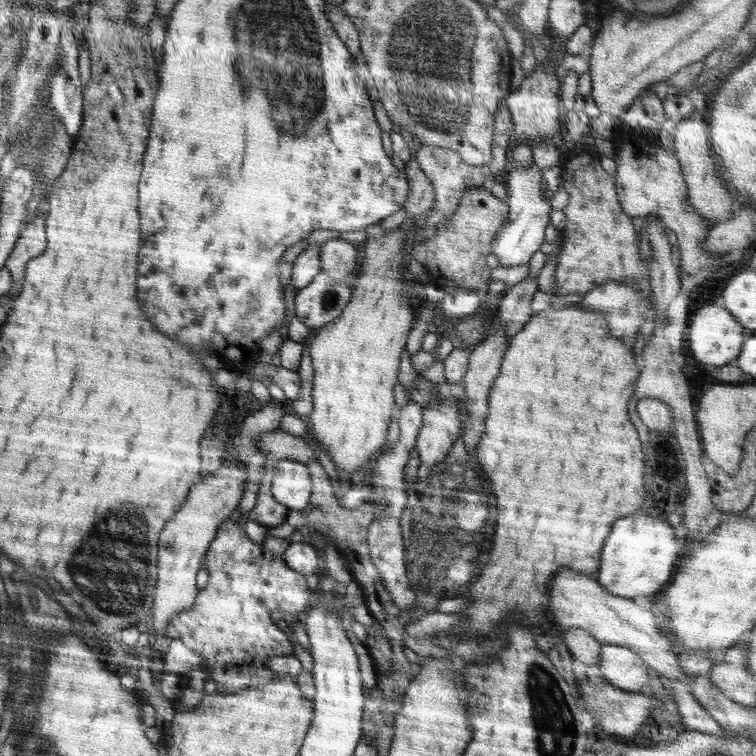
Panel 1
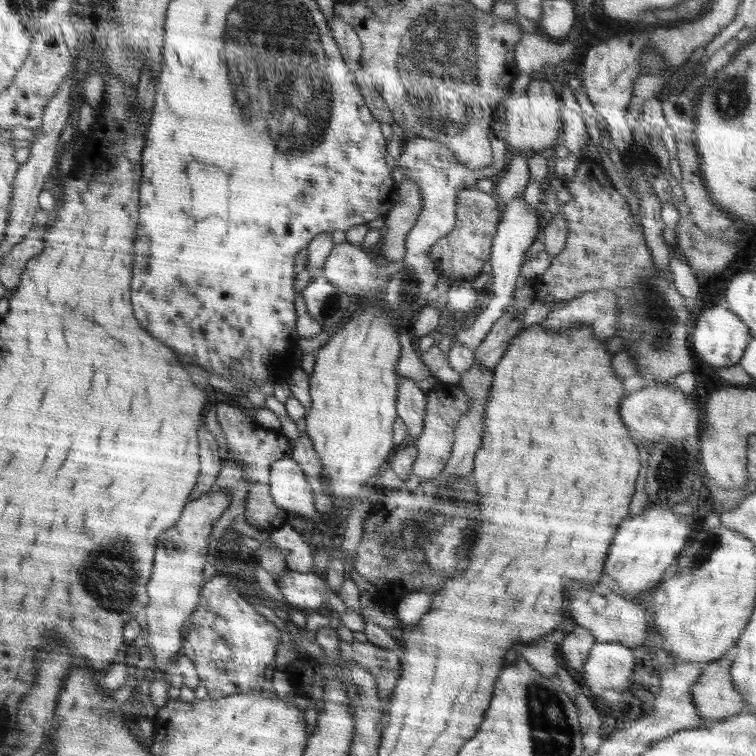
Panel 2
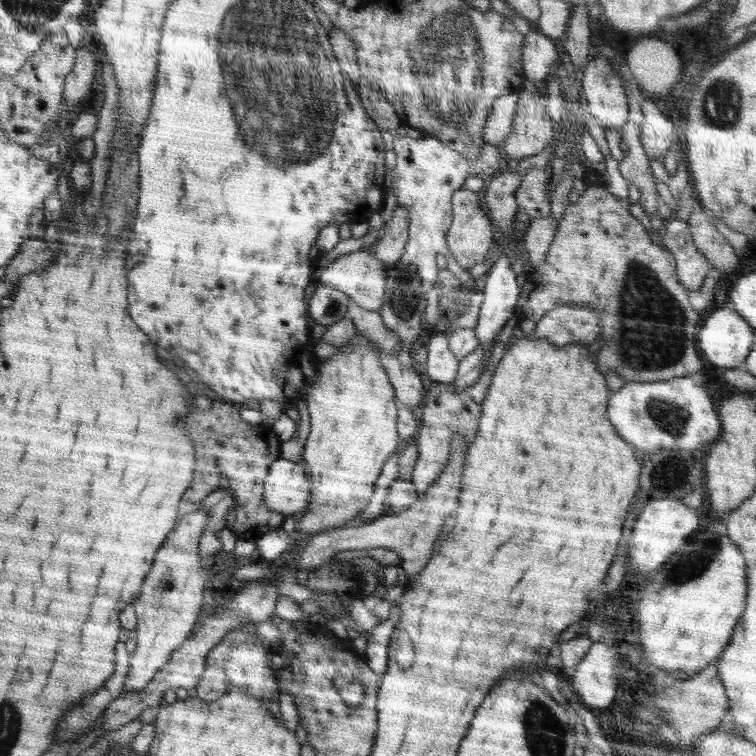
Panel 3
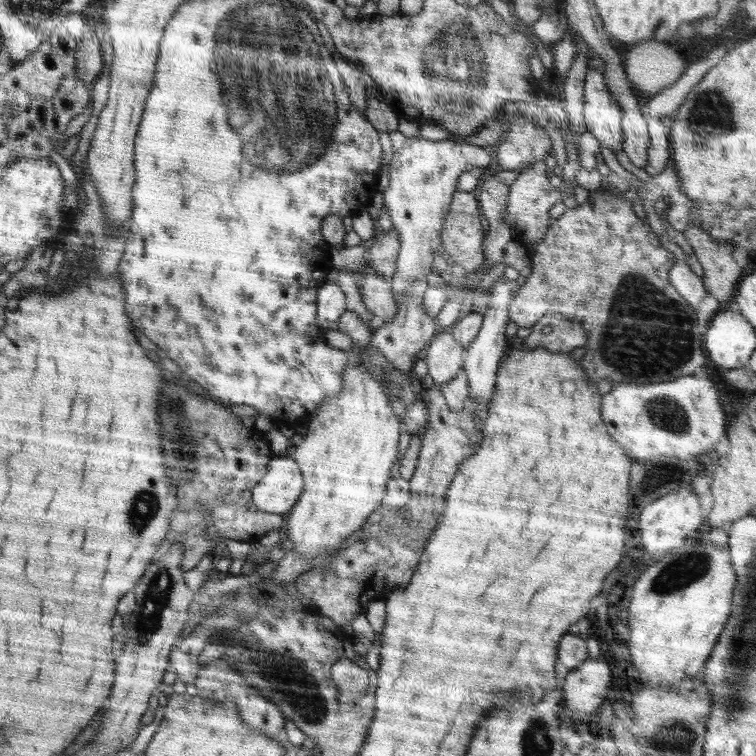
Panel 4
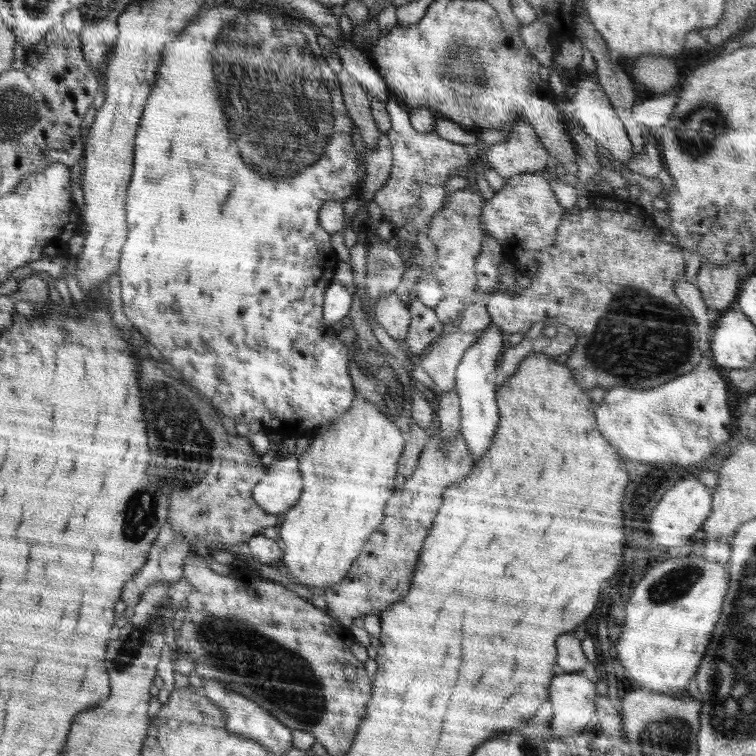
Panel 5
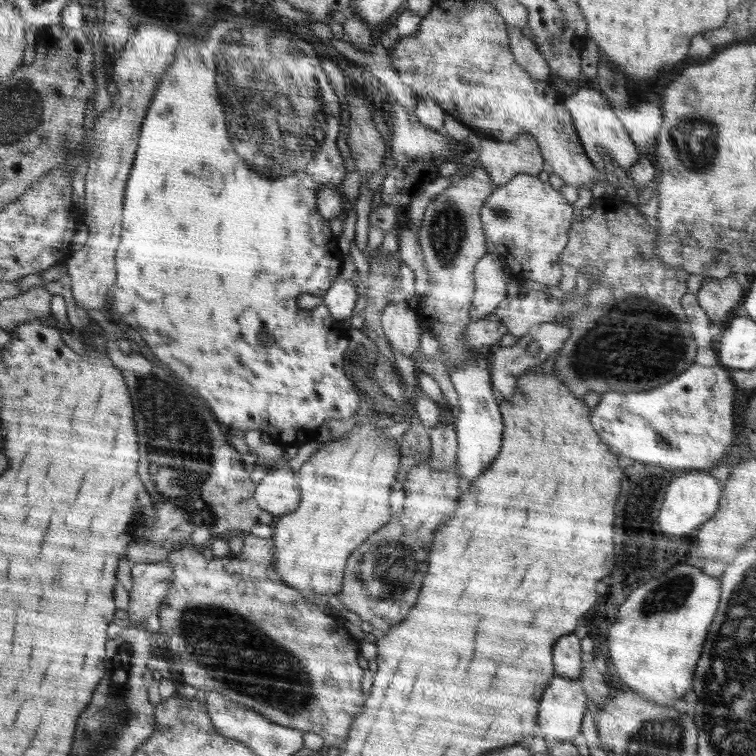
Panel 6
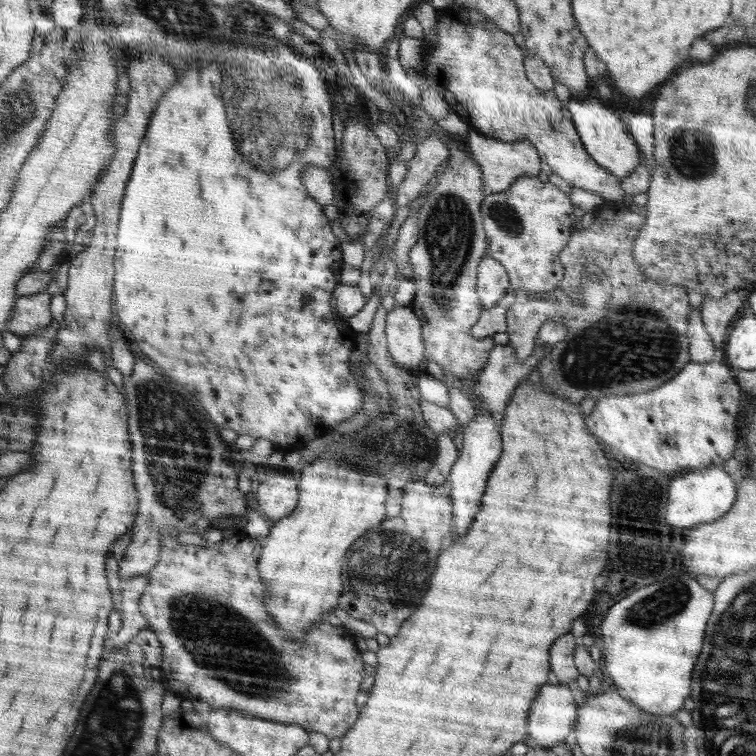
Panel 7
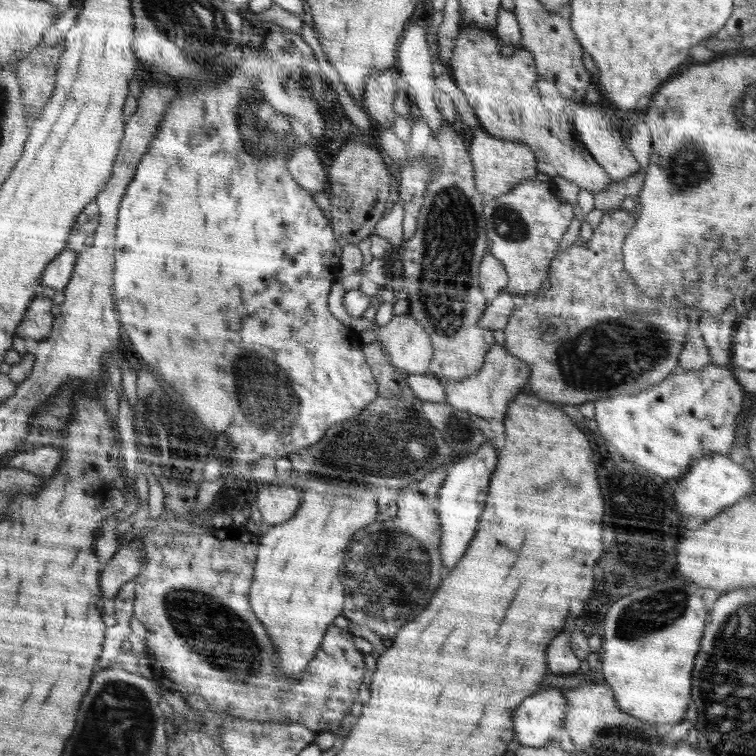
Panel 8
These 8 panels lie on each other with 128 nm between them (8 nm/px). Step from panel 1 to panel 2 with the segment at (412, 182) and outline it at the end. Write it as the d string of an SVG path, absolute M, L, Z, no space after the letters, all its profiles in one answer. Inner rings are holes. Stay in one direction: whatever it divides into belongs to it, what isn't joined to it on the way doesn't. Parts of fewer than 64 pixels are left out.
M403 179L396 189L396 203L384 217L382 245L388 262L399 261L405 255L405 240L422 209L422 191L412 179Z

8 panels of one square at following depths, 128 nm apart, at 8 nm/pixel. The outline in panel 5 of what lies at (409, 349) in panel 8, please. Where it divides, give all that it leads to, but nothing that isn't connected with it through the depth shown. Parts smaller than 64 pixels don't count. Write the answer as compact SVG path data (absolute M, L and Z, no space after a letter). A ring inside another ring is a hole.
M395 292L379 296L373 306L377 322L382 324L384 330L399 342L406 338L411 321L408 304Z

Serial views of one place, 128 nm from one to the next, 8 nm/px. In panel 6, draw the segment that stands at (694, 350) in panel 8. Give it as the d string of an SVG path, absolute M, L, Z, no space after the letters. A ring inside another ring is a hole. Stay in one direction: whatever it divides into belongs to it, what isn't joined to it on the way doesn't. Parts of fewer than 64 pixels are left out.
M689 291L681 298L681 303L689 320L694 344L698 348L706 348L714 340L714 330L710 328L711 320L699 305L697 296Z

